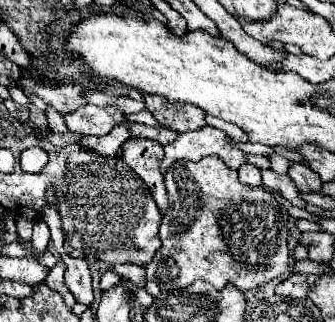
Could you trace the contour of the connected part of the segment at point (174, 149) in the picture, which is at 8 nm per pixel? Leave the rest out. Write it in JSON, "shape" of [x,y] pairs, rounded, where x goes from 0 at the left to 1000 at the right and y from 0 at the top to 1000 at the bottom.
{"shape":[[[600,394],[570,413],[534,413],[528,432],[493,450],[493,481],[481,500],[481,531],[493,537],[499,519],[534,494],[594,500],[600,488],[648,481],[684,512],[690,525],[713,525],[737,506],[737,475],[696,450],[696,432],[642,394]]]}

